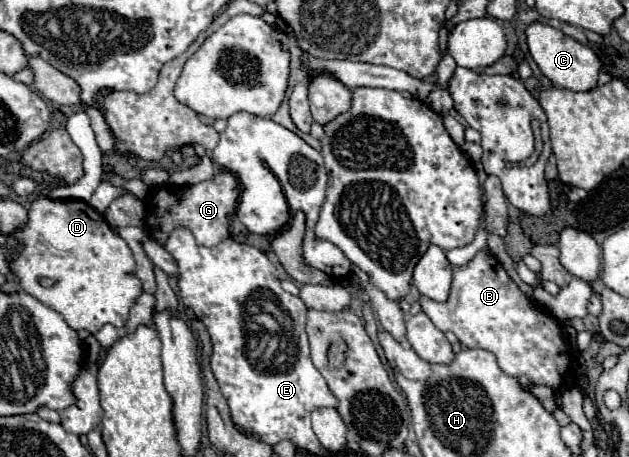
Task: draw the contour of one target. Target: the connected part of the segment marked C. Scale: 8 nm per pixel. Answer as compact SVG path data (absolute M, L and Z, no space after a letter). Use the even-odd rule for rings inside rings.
M531 23L525 31L527 35L527 47L533 57L533 61L539 65L541 73L555 85L571 91L589 91L597 85L597 75L601 69L599 57L593 53L593 49L581 45L579 41L565 35L561 29L555 29L545 23Z

